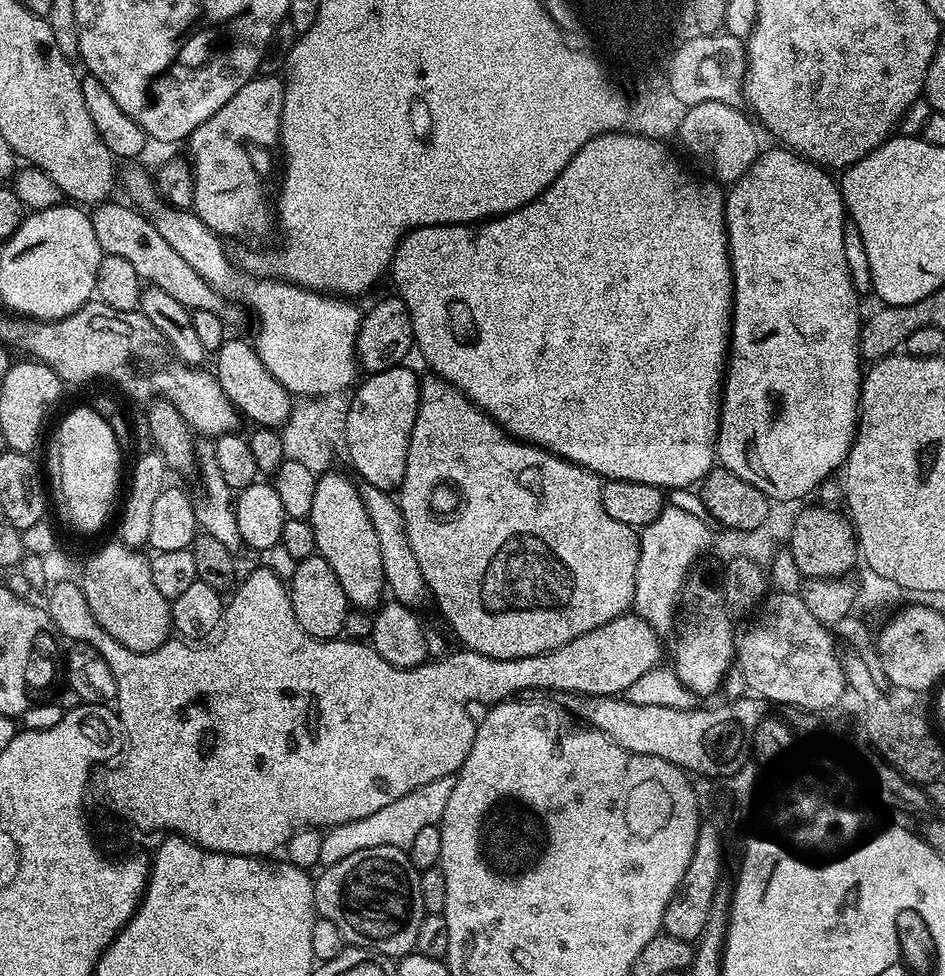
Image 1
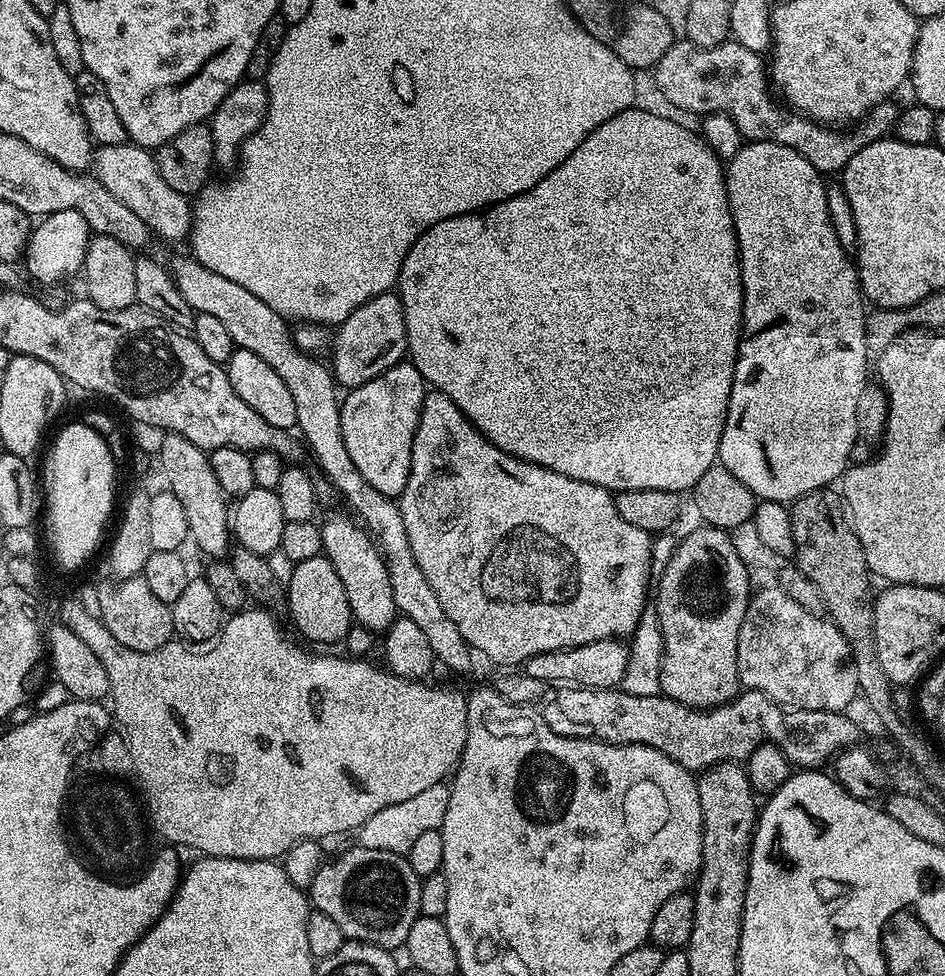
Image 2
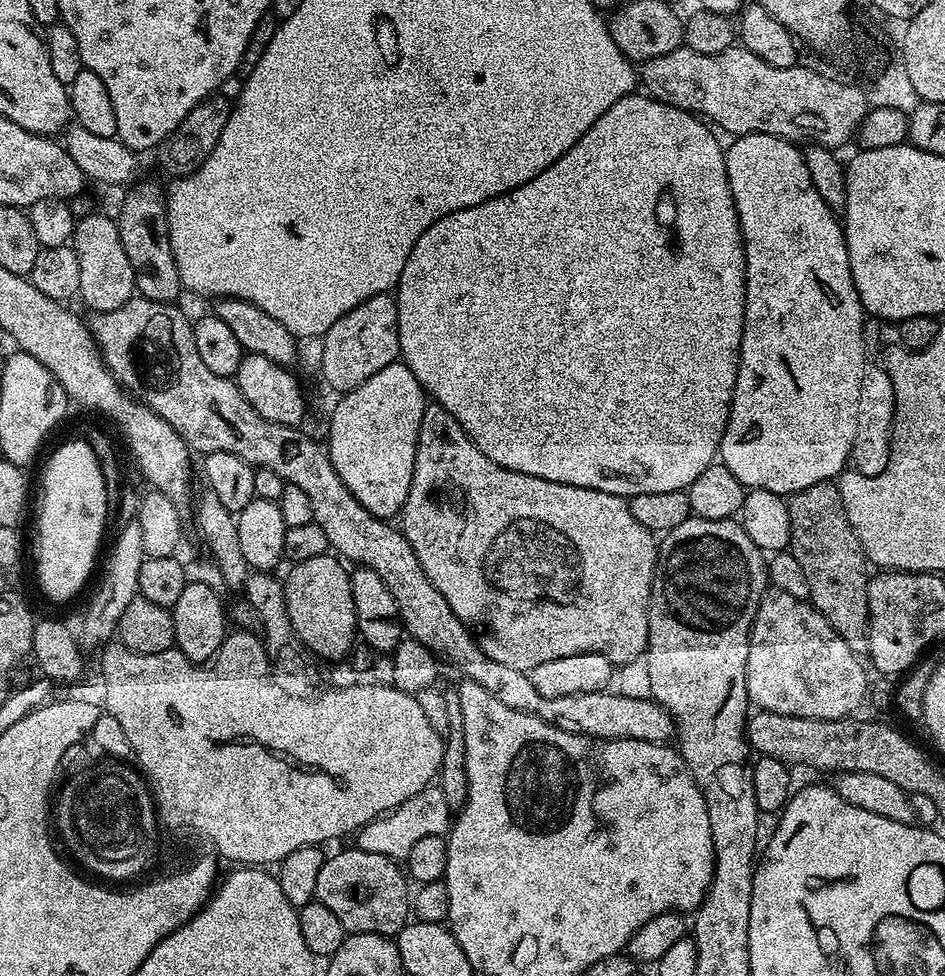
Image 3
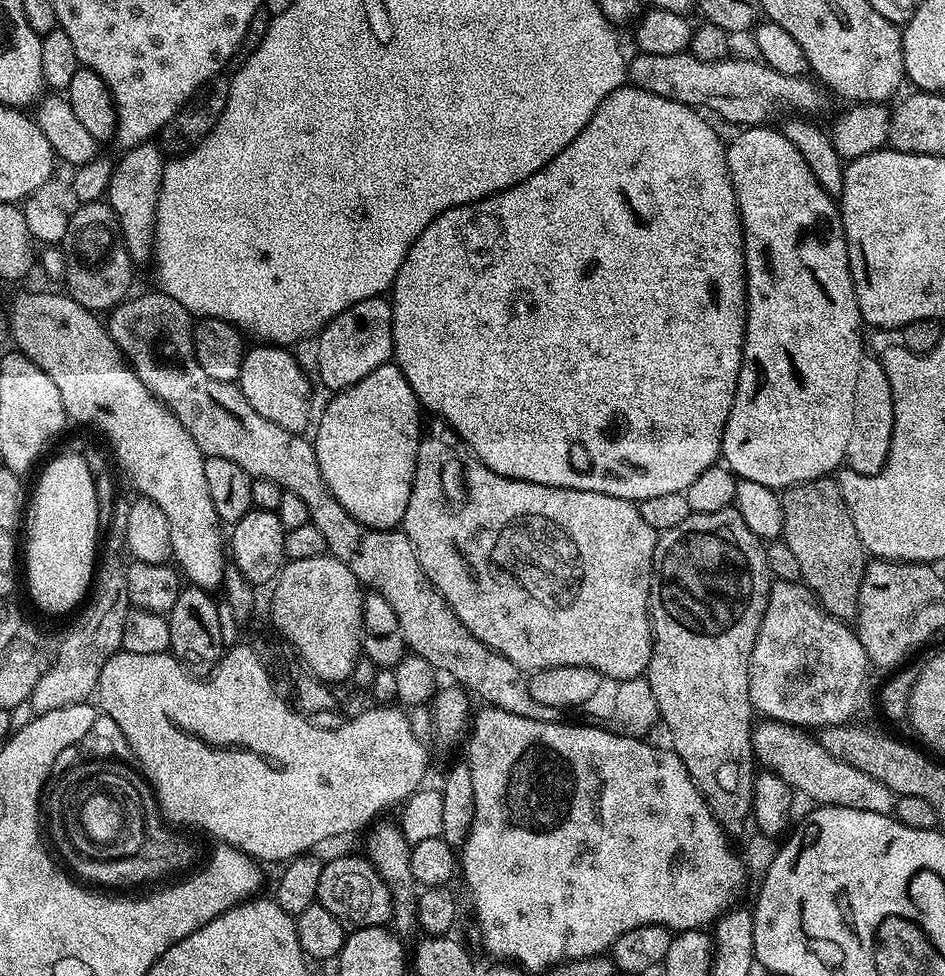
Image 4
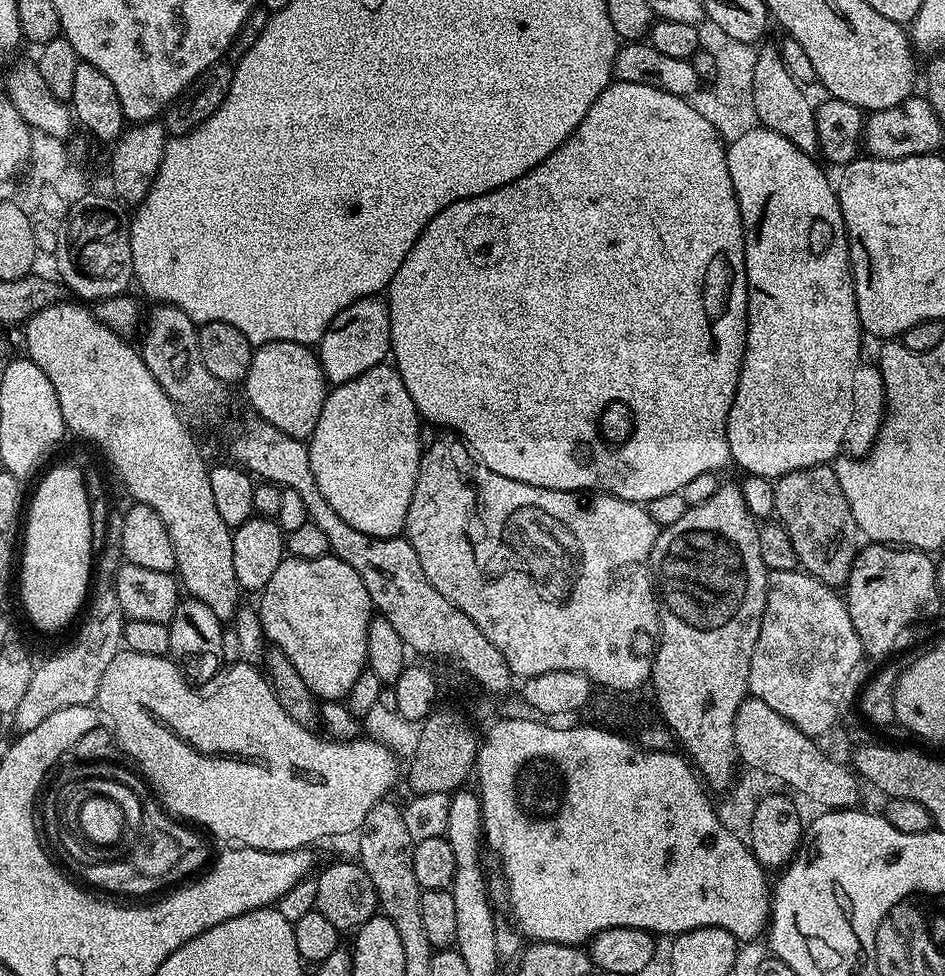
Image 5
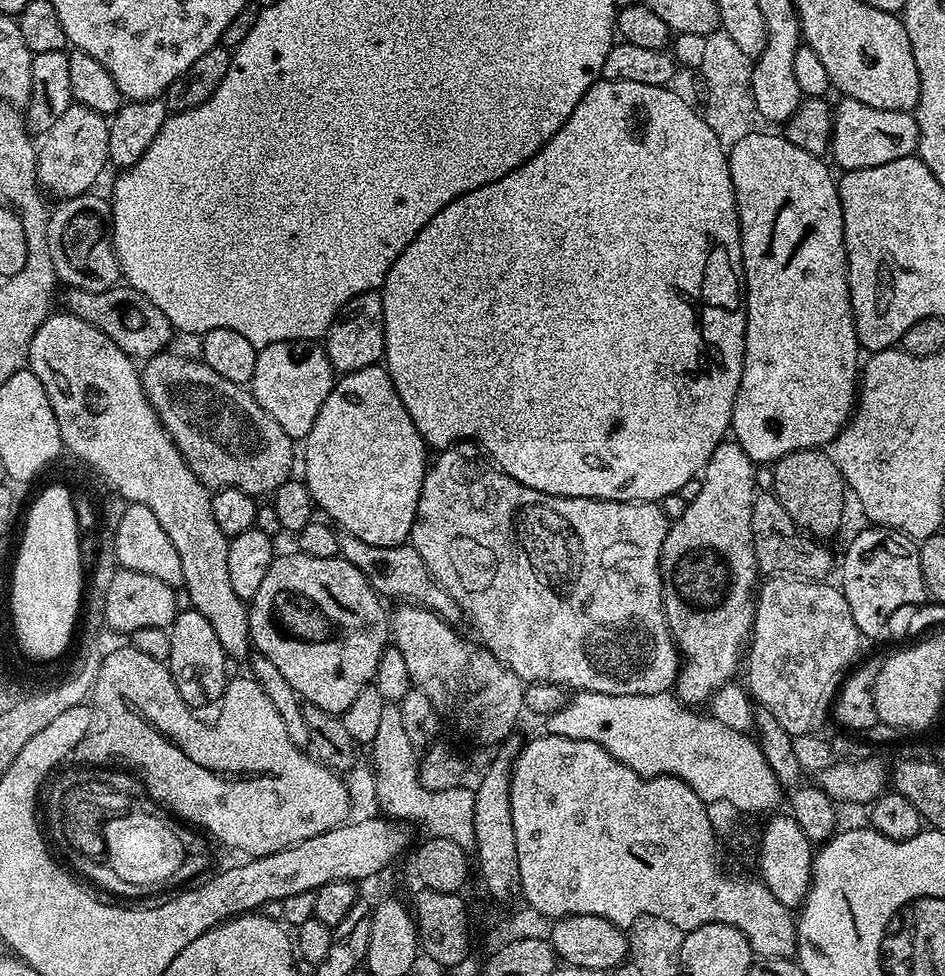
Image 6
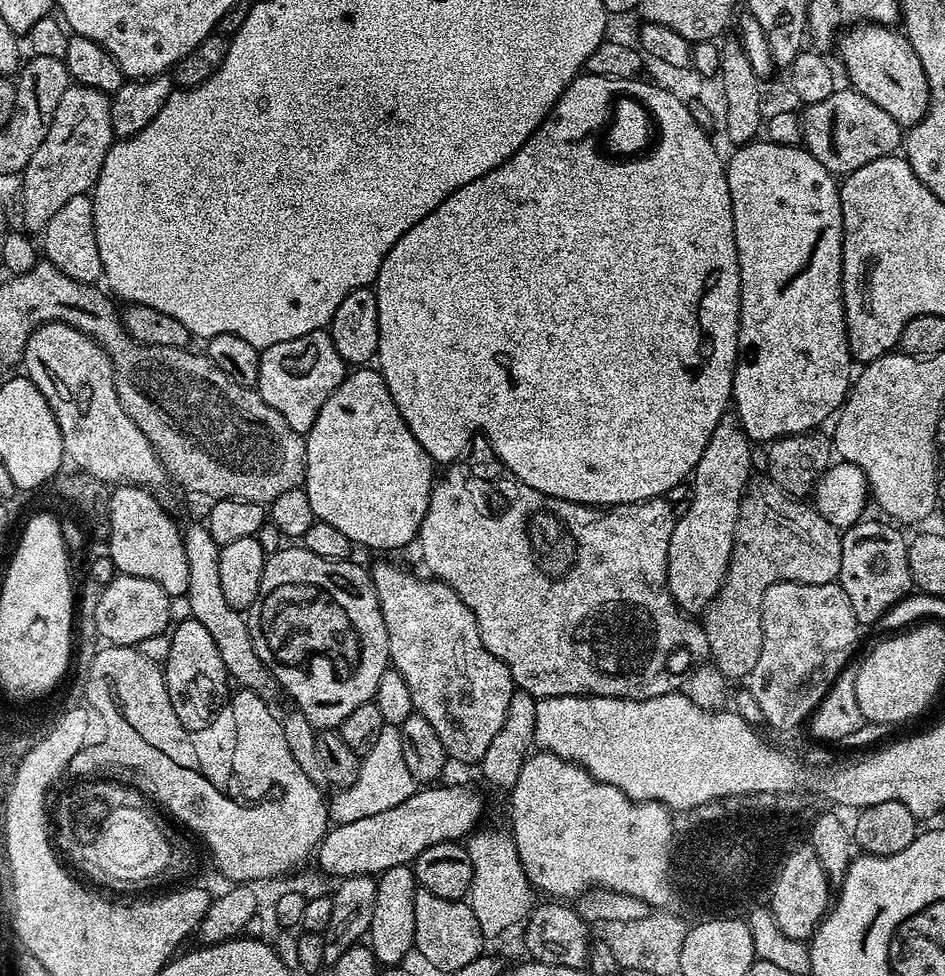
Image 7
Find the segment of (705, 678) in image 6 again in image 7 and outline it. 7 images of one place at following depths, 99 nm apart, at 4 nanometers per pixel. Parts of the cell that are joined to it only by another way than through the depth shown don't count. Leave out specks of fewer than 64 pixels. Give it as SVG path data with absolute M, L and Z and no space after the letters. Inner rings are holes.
M726 414L720 419L718 426L714 426L714 434L710 434L710 442L706 442L706 450L702 450L702 458L698 458L696 471L690 477L692 497L689 500L689 510L677 519L674 534L670 534L668 551L668 589L676 599L676 605L685 614L703 613L724 585L732 561L732 548L736 544L740 499L744 496L744 489L747 488L749 479L753 475L750 462L753 447L753 441L748 439L737 416Z

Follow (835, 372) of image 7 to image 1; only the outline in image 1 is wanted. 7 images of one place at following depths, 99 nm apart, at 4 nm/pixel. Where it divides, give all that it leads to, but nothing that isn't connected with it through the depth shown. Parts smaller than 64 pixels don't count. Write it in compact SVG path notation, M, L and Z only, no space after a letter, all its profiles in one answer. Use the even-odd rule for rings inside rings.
M772 146L767 150L761 151L757 155L756 160L740 178L738 178L735 184L731 185L727 189L724 197L724 226L728 229L728 258L730 261L730 267L732 270L732 330L730 333L730 355L726 361L726 375L724 378L724 387L722 389L722 399L720 401L720 429L716 435L716 454L719 463L723 467L732 471L738 478L744 480L746 483L753 484L758 490L765 493L765 495L772 500L782 499L798 499L802 500L807 498L812 492L815 493L819 489L820 485L825 480L829 479L833 475L832 472L841 467L844 461L848 459L848 452L852 449L852 442L856 438L856 425L858 423L858 409L860 407L860 382L862 379L862 357L860 354L860 325L862 323L861 316L859 314L858 306L858 293L854 285L852 285L852 279L848 273L848 267L846 266L846 246L844 245L844 225L846 223L846 209L844 207L844 199L840 196L840 185L834 179L831 180L829 173L825 169L821 168L819 164L814 164L810 160L804 159L803 156L797 156L796 153L788 151L783 146Z

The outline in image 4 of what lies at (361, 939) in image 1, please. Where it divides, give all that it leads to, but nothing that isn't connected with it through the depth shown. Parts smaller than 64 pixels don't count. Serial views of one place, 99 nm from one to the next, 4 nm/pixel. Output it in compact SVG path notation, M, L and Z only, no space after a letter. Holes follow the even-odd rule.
M340 856L337 860L329 859L325 863L322 878L318 878L317 901L345 926L369 928L387 925L392 918L390 890L376 873L371 861L360 856Z

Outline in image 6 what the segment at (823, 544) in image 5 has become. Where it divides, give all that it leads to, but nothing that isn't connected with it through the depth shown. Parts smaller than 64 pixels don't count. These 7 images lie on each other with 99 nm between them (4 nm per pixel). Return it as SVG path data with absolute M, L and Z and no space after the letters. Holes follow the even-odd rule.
M807 448L786 454L782 459L775 461L773 467L774 482L771 491L782 502L782 510L794 518L794 522L803 532L824 542L840 528L840 523L844 520L844 492L846 496L846 485L844 476L838 470L838 466L832 461L831 455L827 451L819 448Z

